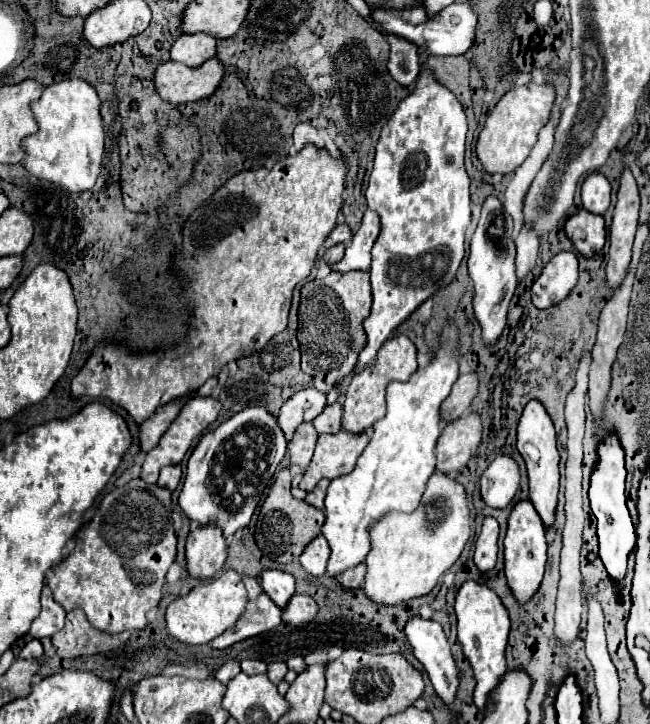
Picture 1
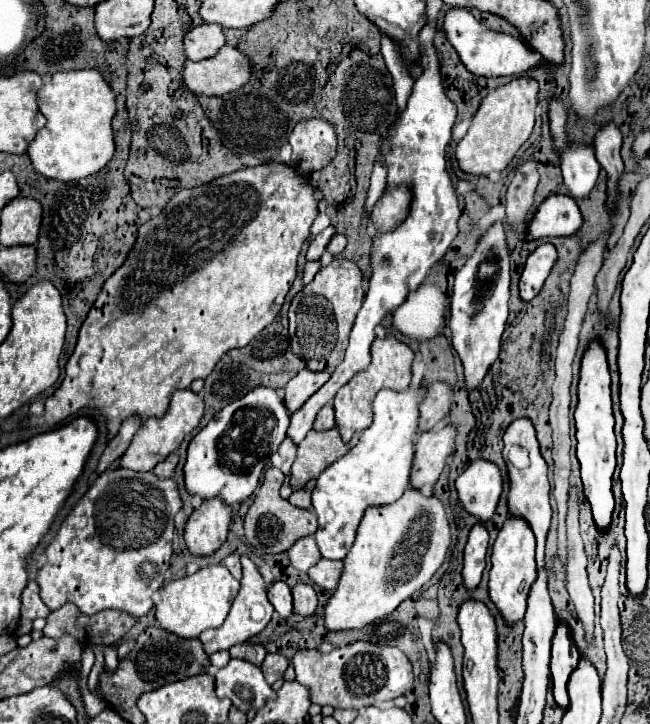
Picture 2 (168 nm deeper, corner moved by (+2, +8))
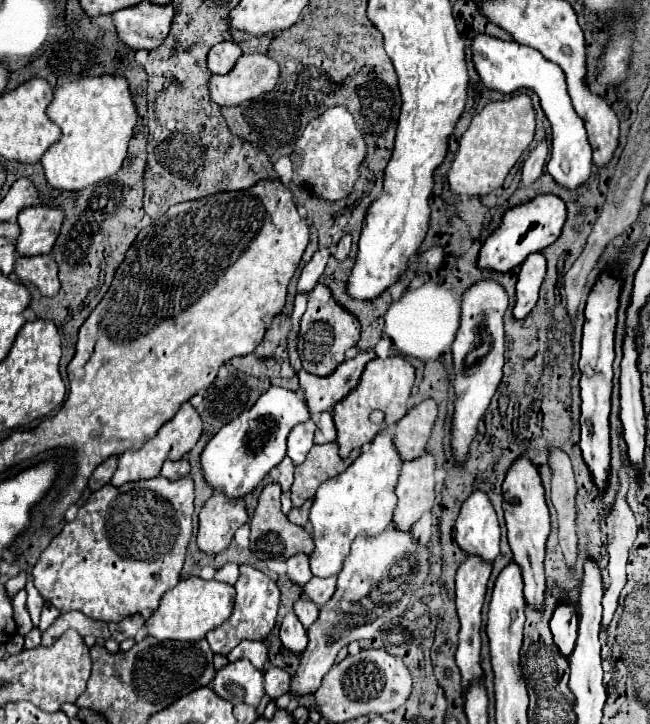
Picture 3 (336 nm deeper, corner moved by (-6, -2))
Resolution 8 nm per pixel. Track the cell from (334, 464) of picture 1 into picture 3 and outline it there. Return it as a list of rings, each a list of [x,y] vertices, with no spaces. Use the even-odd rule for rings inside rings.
[[[335,442],[313,446],[307,454],[307,460],[295,468],[295,482],[291,486],[291,500],[295,508],[301,508],[305,500],[313,498],[317,488],[329,480],[345,472],[351,462],[359,456],[359,450],[353,450],[349,458],[339,458],[339,446]]]

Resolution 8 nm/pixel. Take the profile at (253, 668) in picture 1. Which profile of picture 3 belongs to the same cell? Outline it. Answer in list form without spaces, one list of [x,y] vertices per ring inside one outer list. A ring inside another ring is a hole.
[[[243,640],[241,644],[237,644],[227,654],[227,658],[229,658],[229,662],[235,662],[239,658],[249,658],[251,664],[261,670],[261,668],[267,666],[267,646],[263,642],[251,642],[251,640],[247,642],[247,640]]]

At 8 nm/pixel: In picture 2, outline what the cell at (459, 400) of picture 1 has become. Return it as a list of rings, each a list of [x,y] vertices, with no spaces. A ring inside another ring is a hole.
[[[433,382],[429,386],[429,392],[419,406],[421,410],[419,428],[423,432],[433,430],[435,424],[439,424],[449,414],[451,398],[453,398],[453,386],[449,386],[447,382]]]

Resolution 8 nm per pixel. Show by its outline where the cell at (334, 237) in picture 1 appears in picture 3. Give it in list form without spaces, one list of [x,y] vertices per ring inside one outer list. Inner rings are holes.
[[[321,248],[315,252],[315,256],[303,266],[301,274],[299,274],[299,280],[297,280],[297,294],[305,294],[305,292],[311,292],[315,288],[315,284],[319,282],[323,270],[325,270],[325,264],[329,260],[329,250],[327,248]]]

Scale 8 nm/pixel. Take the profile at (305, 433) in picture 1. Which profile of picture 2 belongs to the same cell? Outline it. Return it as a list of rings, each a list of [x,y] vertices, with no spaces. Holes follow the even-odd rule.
[[[285,438],[283,444],[279,446],[279,454],[283,458],[283,466],[281,466],[281,472],[289,474],[291,472],[291,464],[295,460],[295,450],[297,450],[297,444],[291,442],[291,438]]]

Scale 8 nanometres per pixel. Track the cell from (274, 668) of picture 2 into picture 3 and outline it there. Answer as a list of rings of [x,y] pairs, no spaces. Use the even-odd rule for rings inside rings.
[[[267,668],[265,670],[265,680],[263,680],[265,694],[269,698],[277,698],[277,696],[285,694],[287,688],[289,688],[289,680],[291,680],[291,674],[287,670],[283,670],[283,668]]]

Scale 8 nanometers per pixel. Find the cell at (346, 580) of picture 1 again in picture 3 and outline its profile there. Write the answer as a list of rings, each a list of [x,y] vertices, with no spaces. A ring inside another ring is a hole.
[[[331,576],[331,578],[311,578],[305,586],[303,586],[303,594],[315,602],[317,606],[323,606],[335,592],[335,582],[337,578]]]

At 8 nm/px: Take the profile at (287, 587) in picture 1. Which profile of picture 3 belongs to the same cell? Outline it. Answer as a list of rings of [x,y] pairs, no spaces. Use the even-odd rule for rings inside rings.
[[[289,612],[279,628],[279,636],[283,646],[293,652],[293,654],[301,654],[307,648],[307,630],[303,628],[303,624],[299,624],[297,616],[293,612]]]

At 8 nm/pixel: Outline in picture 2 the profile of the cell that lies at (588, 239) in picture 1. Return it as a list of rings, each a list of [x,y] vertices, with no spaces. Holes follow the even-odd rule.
[[[553,194],[537,210],[529,224],[527,238],[571,236],[583,226],[583,214],[571,196]]]

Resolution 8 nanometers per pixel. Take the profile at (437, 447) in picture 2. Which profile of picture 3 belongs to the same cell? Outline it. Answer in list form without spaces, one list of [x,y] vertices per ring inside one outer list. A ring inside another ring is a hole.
[[[423,454],[417,460],[403,462],[399,480],[395,484],[397,506],[393,516],[393,526],[409,530],[425,512],[431,510],[435,500],[435,458]]]

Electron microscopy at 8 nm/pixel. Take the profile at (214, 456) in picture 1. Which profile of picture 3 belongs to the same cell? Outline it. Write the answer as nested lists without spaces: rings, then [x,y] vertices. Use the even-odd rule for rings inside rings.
[[[269,388],[259,396],[257,404],[225,424],[205,446],[201,454],[201,468],[205,480],[213,488],[221,488],[227,496],[247,496],[255,486],[285,458],[287,434],[293,426],[311,418],[303,394],[287,388]]]

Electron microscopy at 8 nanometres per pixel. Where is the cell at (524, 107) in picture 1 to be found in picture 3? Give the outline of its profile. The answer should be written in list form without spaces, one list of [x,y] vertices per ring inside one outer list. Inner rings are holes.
[[[527,94],[513,96],[503,102],[487,104],[473,116],[467,132],[459,140],[459,152],[447,172],[449,190],[457,196],[485,196],[499,188],[509,170],[533,142],[535,110]]]

